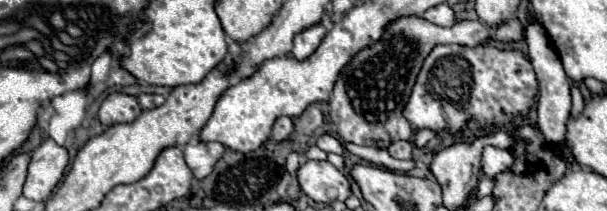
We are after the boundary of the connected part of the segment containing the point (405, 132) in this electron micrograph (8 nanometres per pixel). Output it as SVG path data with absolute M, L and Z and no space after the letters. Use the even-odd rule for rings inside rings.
M400 16L390 22L384 28L382 38L368 48L362 48L338 74L330 98L330 118L336 126L340 140L378 148L388 148L392 142L398 140L410 140L412 126L402 116L402 108L406 106L424 58L438 44L460 44L472 48L482 44L486 38L502 42L520 40L522 26L516 18L500 24L498 28L468 20L454 24L454 28L442 28L418 16Z

